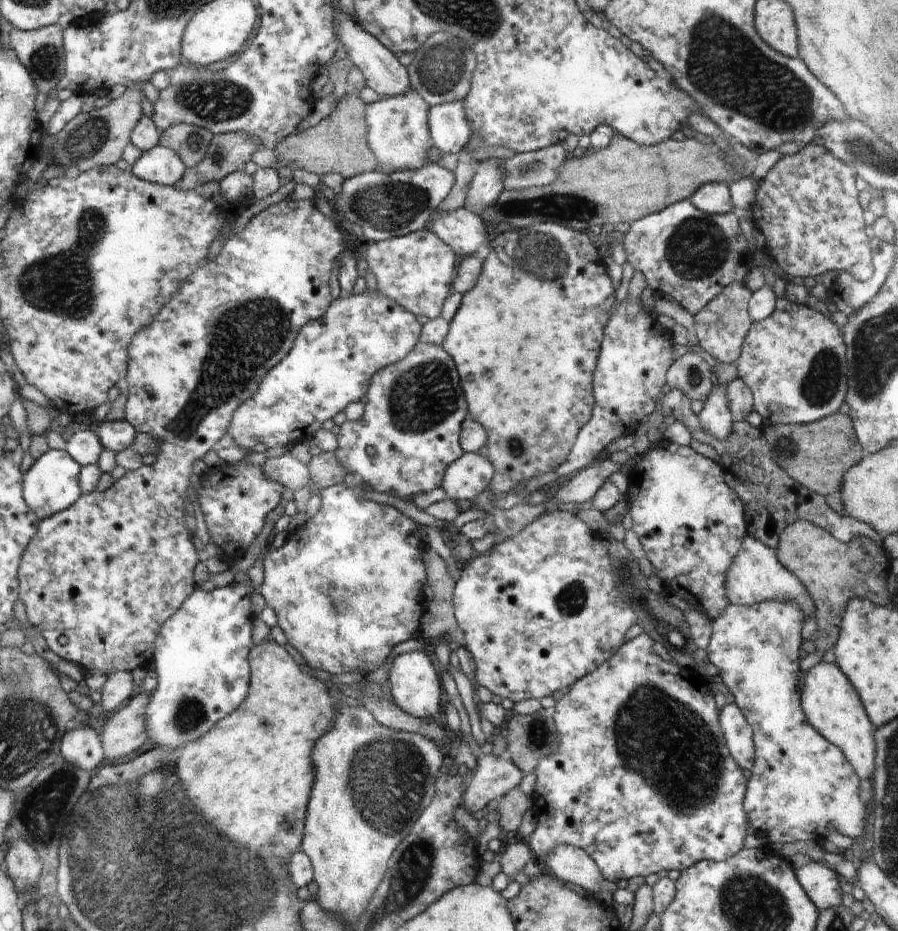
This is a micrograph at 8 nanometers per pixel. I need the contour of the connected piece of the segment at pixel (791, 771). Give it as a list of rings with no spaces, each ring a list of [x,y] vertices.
[[[764,601],[751,607],[729,604],[724,614],[712,621],[712,634],[707,646],[707,660],[718,668],[723,684],[732,692],[736,706],[753,732],[755,759],[752,776],[747,780],[743,807],[748,822],[767,843],[822,842],[830,828],[860,839],[864,834],[864,818],[869,813],[869,806],[865,806],[858,795],[861,778],[854,767],[837,746],[828,742],[807,721],[801,707],[798,684],[803,678],[799,670],[802,658],[799,652],[804,642],[801,630],[805,618],[800,607],[790,601]]]

